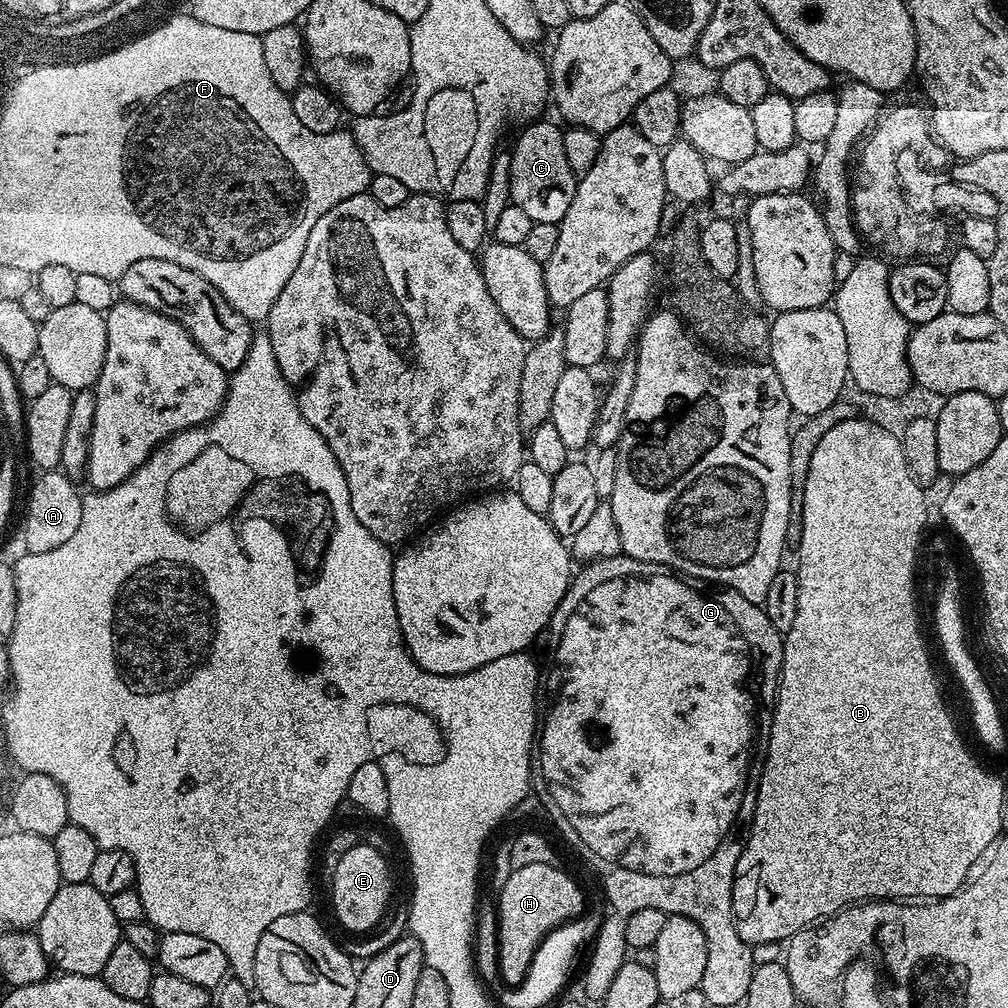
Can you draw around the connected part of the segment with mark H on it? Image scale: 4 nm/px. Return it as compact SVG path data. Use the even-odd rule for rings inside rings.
M535 864L512 869L510 878L499 885L500 902L498 900L498 937L497 966L500 979L505 985L520 985L530 970L534 961L534 954L539 944L556 928L561 927L569 920L575 920L585 911L584 892L563 872L563 867L555 864Z

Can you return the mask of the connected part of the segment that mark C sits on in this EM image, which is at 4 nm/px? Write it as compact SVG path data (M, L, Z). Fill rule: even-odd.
M540 120L532 124L510 148L510 190L511 203L522 206L534 222L560 223L560 219L570 210L570 202L576 193L577 173L570 170L566 162L564 134L559 123L551 124Z

